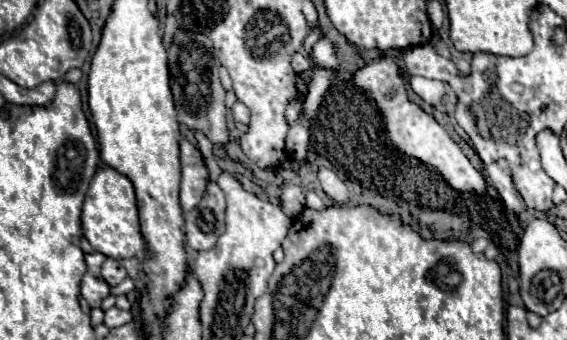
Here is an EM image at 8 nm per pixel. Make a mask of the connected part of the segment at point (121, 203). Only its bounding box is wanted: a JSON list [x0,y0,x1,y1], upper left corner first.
[80,168,146,260]

